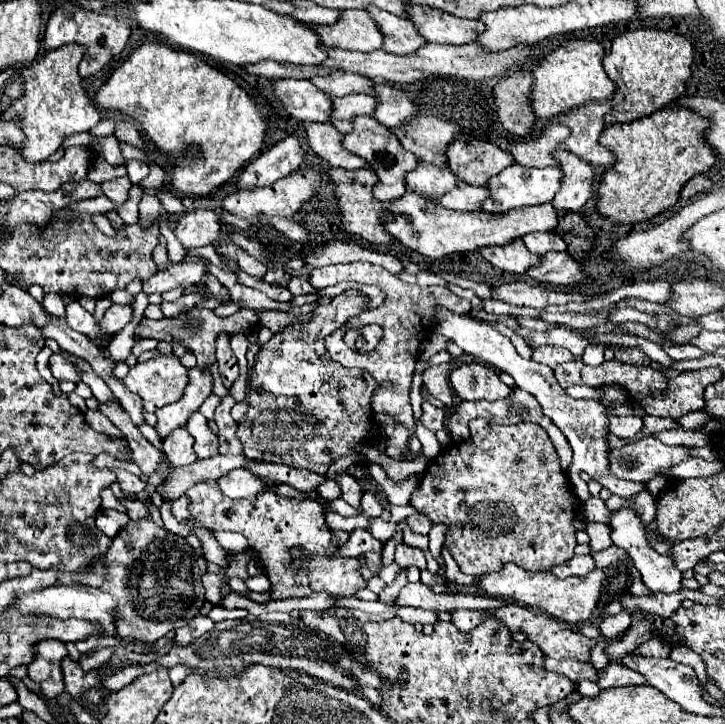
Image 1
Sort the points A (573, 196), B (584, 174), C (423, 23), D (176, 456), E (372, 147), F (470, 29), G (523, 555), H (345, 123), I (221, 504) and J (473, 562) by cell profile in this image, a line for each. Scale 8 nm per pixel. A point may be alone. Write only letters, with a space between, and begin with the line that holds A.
A B
C F
D
E
G J
H
I

